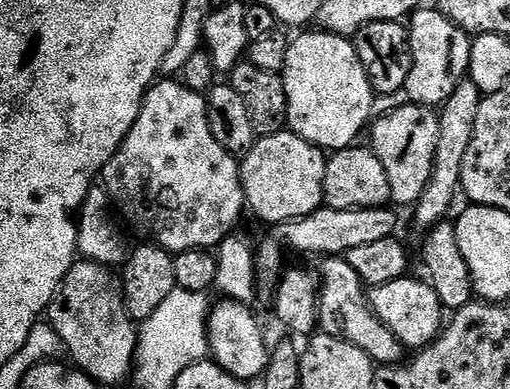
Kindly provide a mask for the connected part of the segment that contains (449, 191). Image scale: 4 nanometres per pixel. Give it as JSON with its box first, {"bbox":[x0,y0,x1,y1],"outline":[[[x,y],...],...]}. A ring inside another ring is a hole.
{"bbox":[413,79,481,231],"outline":[[[465,79],[457,87],[453,95],[449,95],[447,102],[438,110],[439,130],[437,131],[437,151],[433,155],[433,175],[421,195],[421,199],[413,207],[415,225],[420,231],[432,229],[448,216],[451,204],[455,201],[455,193],[460,192],[461,163],[465,163],[465,151],[469,151],[469,139],[473,135],[473,123],[477,117],[477,107],[481,94],[477,87]]]}

